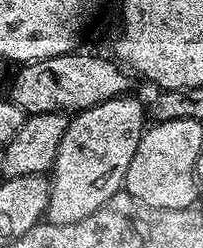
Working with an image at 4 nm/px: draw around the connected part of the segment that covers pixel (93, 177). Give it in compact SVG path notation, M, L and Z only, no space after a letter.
M132 96L110 98L69 118L53 168L48 173L50 194L44 217L49 224L80 223L80 219L88 219L92 211L104 207L123 188L128 164L132 163L146 129L144 101L142 105L140 98Z

